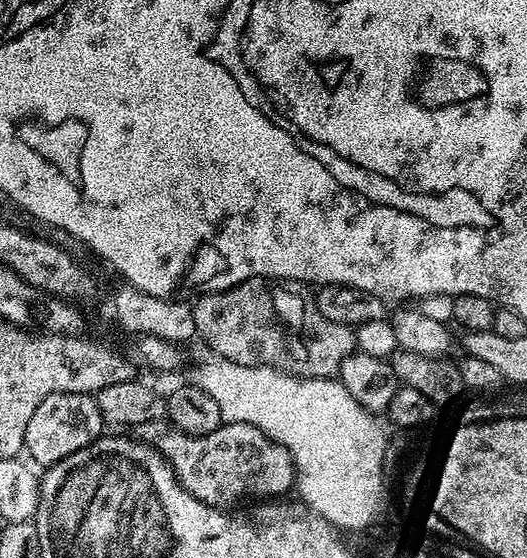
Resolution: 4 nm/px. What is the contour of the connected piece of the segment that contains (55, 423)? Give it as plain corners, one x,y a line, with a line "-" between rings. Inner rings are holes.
53,393
49,397
45,397
45,401
41,401
41,405
37,405
37,409
33,412
33,418
30,419
29,425
25,428
25,441
23,445
26,454
31,454
30,462
35,465
40,463
40,468
46,469
52,467
57,461
61,461
81,449
85,449
90,443
100,438
104,431
105,424
95,404
94,394

